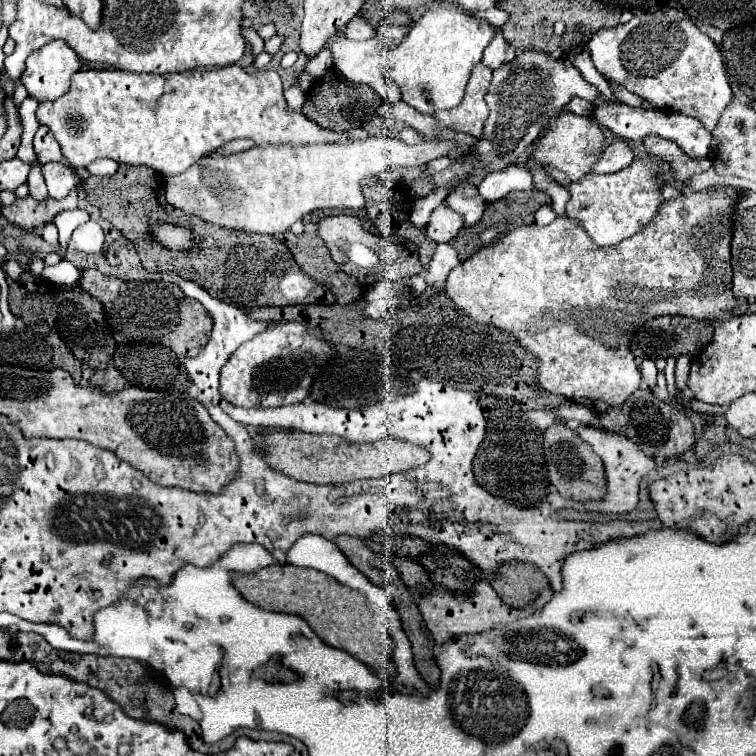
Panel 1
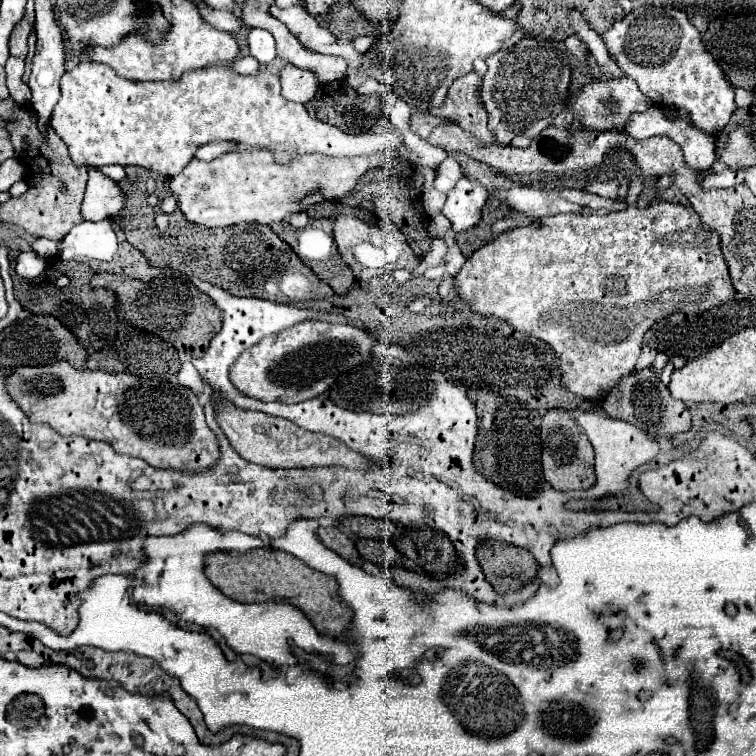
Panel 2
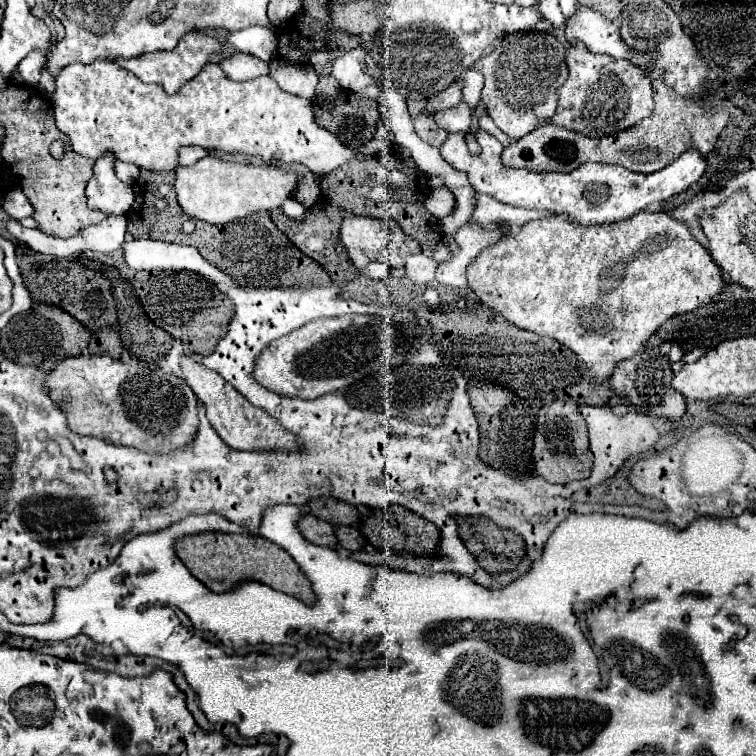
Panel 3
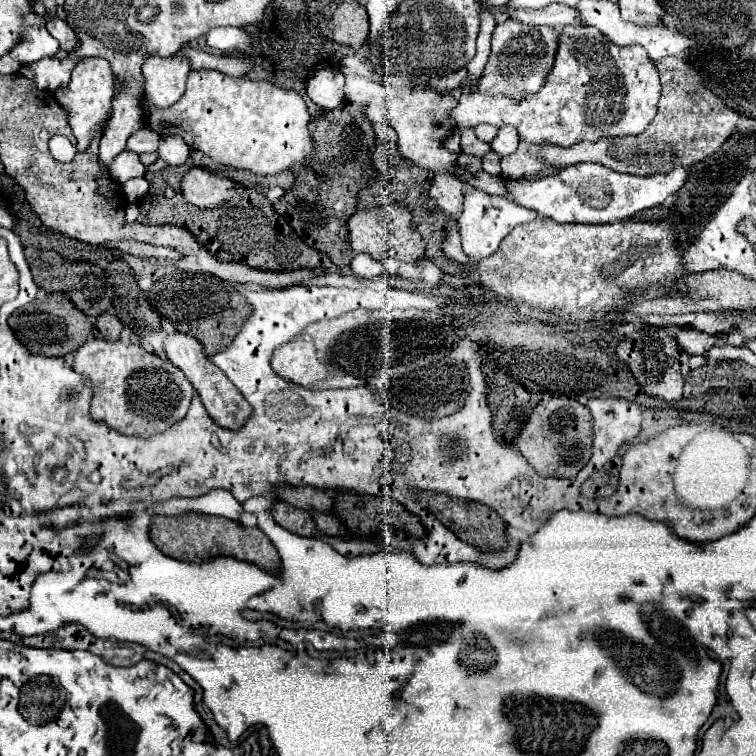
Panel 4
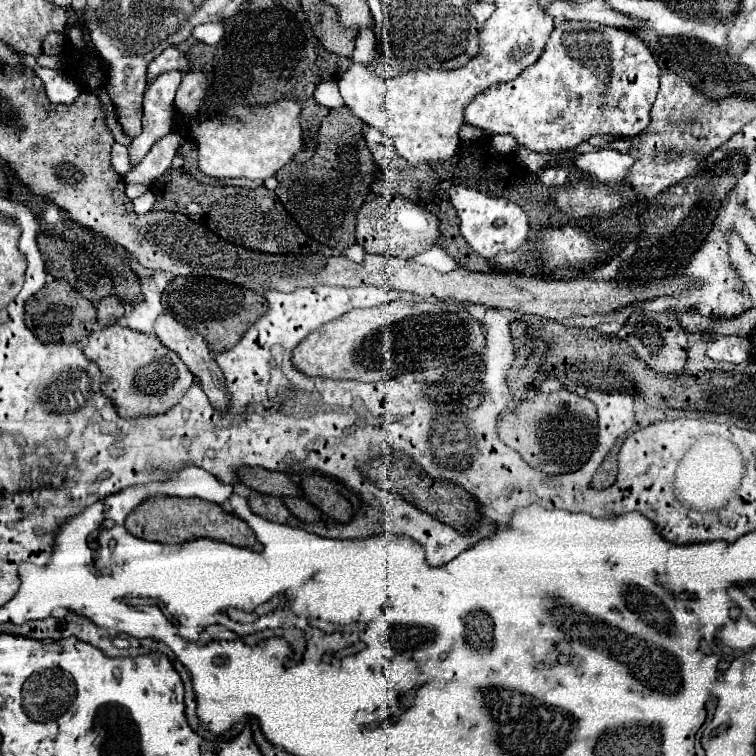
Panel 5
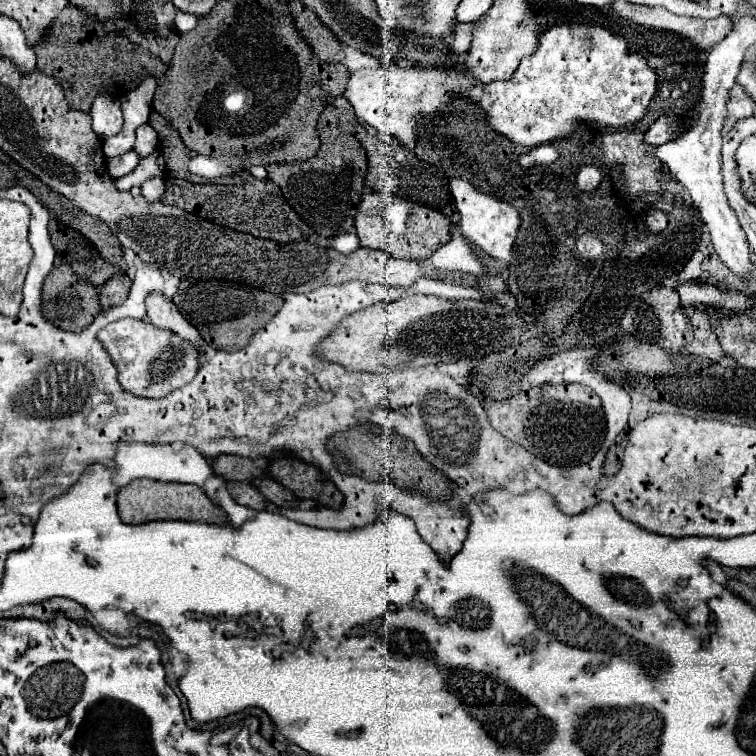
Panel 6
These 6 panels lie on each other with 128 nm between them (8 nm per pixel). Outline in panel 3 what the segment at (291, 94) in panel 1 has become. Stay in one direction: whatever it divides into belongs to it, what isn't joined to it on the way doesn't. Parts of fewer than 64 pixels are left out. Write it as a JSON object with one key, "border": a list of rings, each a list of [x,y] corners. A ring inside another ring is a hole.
{"border":[[[276,60],[270,64],[270,76],[278,82],[278,86],[284,92],[296,94],[302,98],[314,98],[314,92],[318,86],[318,76],[314,68]]]}

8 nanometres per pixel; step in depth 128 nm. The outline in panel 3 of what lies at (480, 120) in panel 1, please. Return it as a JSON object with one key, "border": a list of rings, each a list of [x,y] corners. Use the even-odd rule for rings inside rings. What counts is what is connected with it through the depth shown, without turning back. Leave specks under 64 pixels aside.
{"border":[[[456,80],[450,88],[446,88],[444,92],[432,96],[426,104],[426,112],[430,110],[446,110],[446,108],[454,108],[456,104],[462,102],[462,80]],[[476,128],[476,140],[482,146],[480,156],[472,156],[466,148],[462,134],[450,134],[448,140],[440,146],[442,156],[456,170],[466,172],[470,184],[476,192],[486,192],[506,204],[550,210],[554,214],[566,214],[578,224],[608,224],[620,218],[628,218],[640,210],[644,210],[652,202],[666,202],[680,192],[684,192],[690,184],[694,184],[706,170],[706,160],[696,152],[696,148],[688,148],[676,162],[654,174],[636,174],[626,168],[616,168],[608,164],[582,164],[574,172],[532,172],[532,170],[514,170],[504,168],[500,162],[502,144],[482,128]]]}

